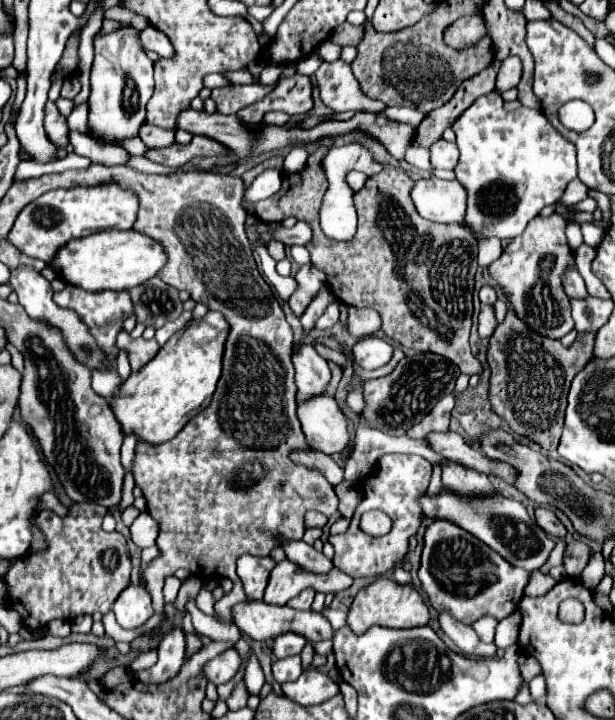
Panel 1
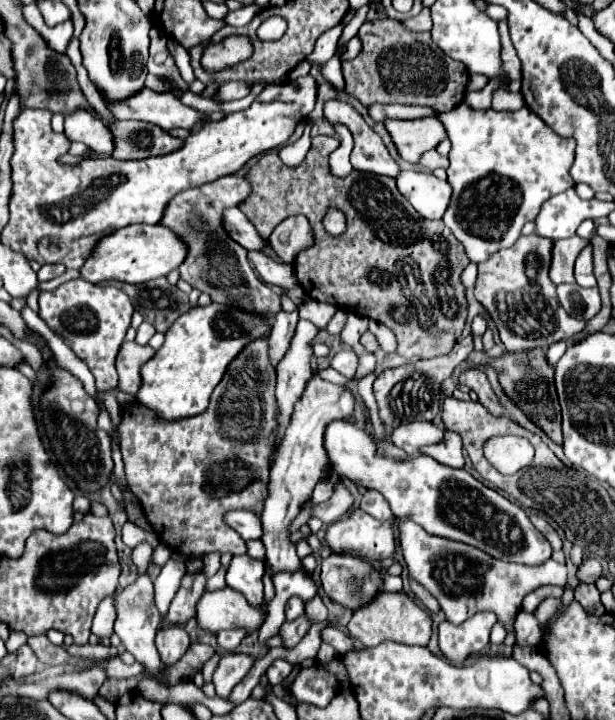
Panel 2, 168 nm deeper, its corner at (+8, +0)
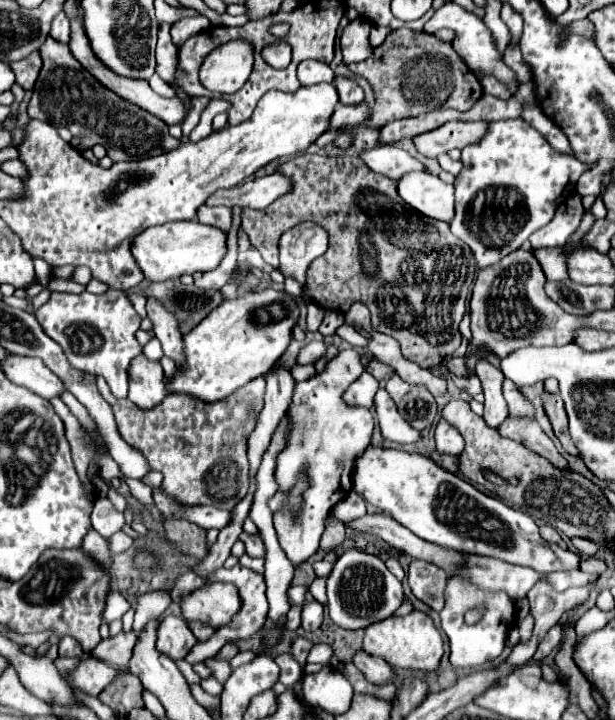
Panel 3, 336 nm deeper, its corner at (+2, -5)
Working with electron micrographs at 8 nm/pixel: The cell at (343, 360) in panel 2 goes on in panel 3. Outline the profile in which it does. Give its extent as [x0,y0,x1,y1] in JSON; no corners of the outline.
[273,347,371,567]

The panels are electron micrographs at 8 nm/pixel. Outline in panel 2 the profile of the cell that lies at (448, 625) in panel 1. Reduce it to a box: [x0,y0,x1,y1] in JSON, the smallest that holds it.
[411,582,441,614]

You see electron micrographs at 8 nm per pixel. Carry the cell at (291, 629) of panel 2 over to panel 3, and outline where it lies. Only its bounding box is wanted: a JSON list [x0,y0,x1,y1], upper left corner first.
[301,601,323,631]

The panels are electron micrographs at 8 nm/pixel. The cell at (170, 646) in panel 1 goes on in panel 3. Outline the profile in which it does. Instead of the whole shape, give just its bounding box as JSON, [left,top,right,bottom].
[157,615,197,659]

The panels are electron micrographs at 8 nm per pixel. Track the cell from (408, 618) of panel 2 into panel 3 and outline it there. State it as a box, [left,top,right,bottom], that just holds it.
[363,611,443,673]

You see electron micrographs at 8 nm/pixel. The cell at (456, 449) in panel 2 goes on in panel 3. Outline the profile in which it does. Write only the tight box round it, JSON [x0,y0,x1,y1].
[435,419,465,455]

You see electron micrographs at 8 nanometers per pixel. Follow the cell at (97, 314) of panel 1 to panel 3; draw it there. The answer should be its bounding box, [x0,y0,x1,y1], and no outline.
[35,289,143,399]

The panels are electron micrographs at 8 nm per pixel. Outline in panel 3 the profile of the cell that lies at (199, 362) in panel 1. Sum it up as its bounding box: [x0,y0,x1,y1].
[167,289,299,401]

